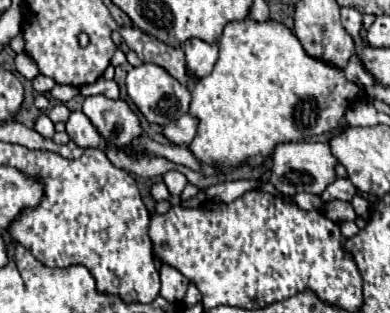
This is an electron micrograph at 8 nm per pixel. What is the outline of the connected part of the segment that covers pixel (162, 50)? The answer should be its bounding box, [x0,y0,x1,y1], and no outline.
[120,28,198,86]

